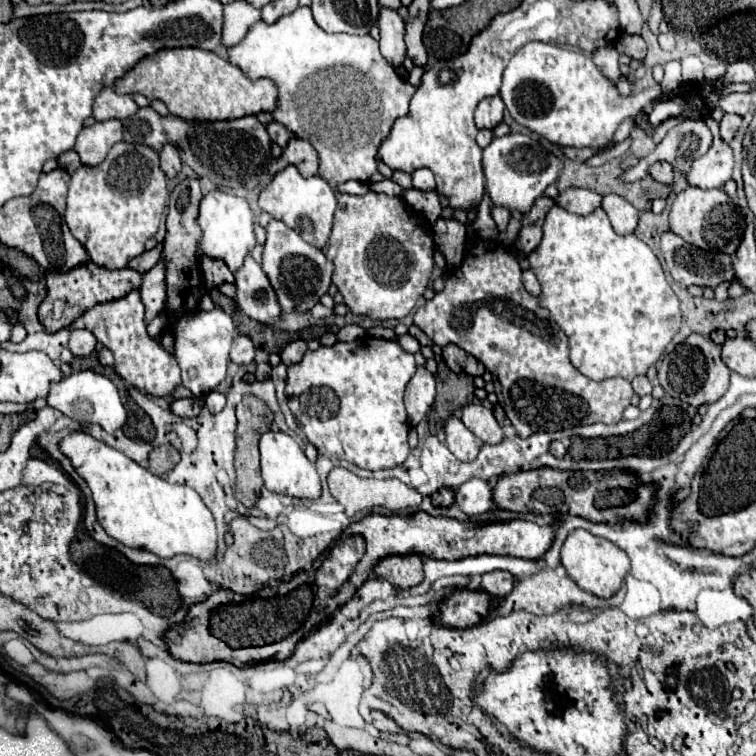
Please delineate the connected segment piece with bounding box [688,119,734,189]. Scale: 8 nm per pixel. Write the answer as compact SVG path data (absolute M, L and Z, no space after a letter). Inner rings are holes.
M708 119L708 127L712 133L713 141L702 157L698 157L688 171L688 183L704 189L714 189L722 187L726 181L732 179L732 167L734 167L734 157L730 145L720 137L719 124Z

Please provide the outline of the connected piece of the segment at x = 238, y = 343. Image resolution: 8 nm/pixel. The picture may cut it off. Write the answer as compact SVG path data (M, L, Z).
M236 335L230 349L230 361L238 365L248 365L254 361L254 345L248 335Z

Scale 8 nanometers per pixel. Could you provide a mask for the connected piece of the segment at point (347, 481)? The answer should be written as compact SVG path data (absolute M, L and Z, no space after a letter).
M334 467L328 473L328 487L330 487L332 497L338 503L344 505L348 517L352 517L356 511L370 509L374 505L382 505L382 507L386 507L390 511L404 511L408 507L418 507L422 503L422 495L416 489L404 485L398 479L382 479L382 481L378 481L378 479L362 479L362 477L354 475L354 473L350 473L344 467Z

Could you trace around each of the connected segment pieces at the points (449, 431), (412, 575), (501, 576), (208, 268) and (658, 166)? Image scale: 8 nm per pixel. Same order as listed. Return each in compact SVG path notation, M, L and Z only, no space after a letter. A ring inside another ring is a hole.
M452 415L446 421L446 447L460 459L460 461L468 461L476 457L476 451L480 451L480 443L476 439L476 435L466 429L466 425Z
M388 555L376 567L374 573L390 581L394 587L410 589L424 579L420 555Z
M490 571L490 573L484 573L482 575L482 587L480 589L486 589L492 597L500 599L500 597L506 597L512 587L514 587L514 575L508 573L508 571Z
M202 257L200 259L200 267L202 267L202 277L204 277L204 285L208 289L218 287L222 283L234 283L234 275L232 271L226 267L224 261L220 259L210 259L210 257Z
M664 161L654 163L654 165L648 169L648 173L650 173L656 181L660 181L660 183L664 183L664 185L672 185L672 181L674 181L674 169L672 169L670 163L664 163Z

